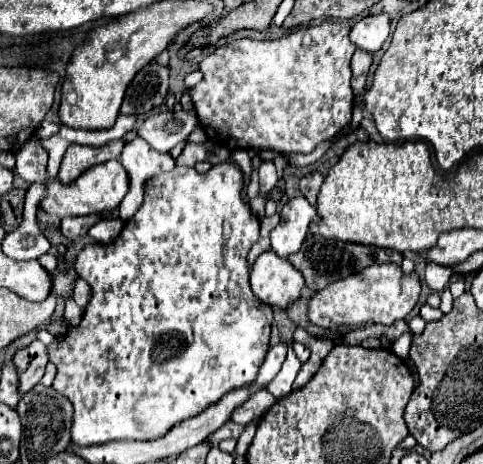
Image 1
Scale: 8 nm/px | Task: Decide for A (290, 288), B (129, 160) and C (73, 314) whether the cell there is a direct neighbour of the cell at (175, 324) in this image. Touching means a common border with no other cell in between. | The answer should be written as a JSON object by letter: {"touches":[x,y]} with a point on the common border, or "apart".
{"A":{"touches":[254,293]},"B":{"touches":[146,181]},"C":{"touches":[80,322]}}

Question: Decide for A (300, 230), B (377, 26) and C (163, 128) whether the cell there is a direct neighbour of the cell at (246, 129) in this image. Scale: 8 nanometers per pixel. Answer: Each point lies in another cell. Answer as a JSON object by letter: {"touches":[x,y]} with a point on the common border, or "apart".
{"A":"apart","B":{"touches":[351,40]},"C":{"touches":[197,116]}}

